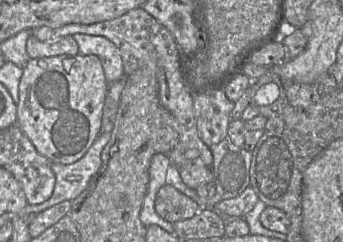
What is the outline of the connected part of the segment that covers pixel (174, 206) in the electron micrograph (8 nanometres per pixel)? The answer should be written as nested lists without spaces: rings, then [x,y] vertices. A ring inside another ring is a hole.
[[[168,184],[159,189],[154,207],[156,213],[170,223],[190,219],[203,209],[198,202]]]

